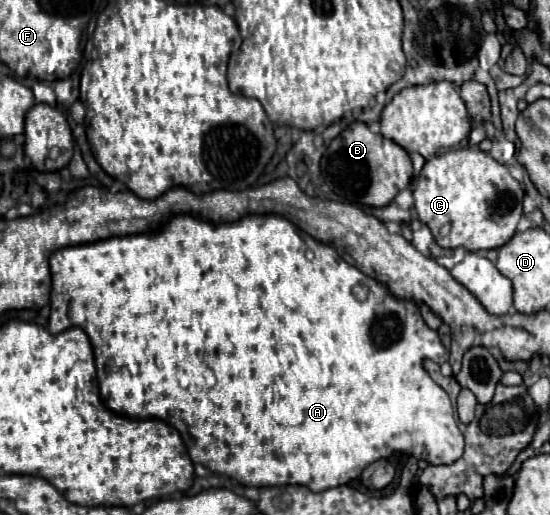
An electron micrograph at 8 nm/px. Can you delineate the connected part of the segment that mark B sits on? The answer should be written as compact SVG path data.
M353 122L331 140L321 160L323 182L345 202L365 206L387 206L395 194L409 186L413 166L409 154L393 140L373 134L363 122Z

